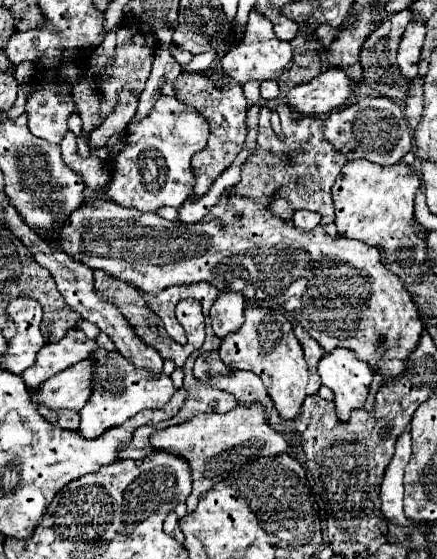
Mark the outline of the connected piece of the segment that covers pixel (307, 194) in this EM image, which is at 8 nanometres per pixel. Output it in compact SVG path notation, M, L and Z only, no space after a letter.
M262 105L260 109L260 125L258 125L258 139L256 139L256 149L252 155L248 155L248 159L242 163L240 167L240 183L236 183L234 195L242 197L242 199L250 199L250 201L260 201L266 207L274 201L274 199L286 199L294 209L306 209L306 211L316 211L322 215L320 225L326 227L330 223L334 223L334 207L332 207L332 185L336 181L336 177L340 175L346 157L336 153L336 149L324 139L320 127L322 127L322 119L318 117L294 117L294 111L288 105L280 105L280 119L282 119L282 133L284 137L278 137L272 127L270 127L270 113L266 113L268 107Z

